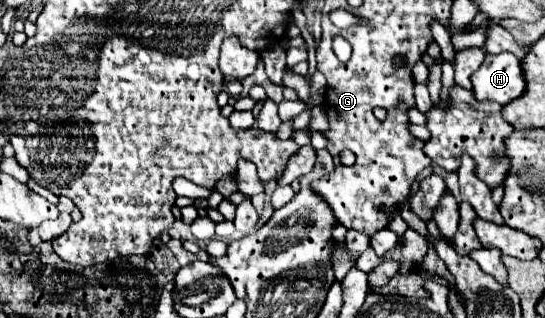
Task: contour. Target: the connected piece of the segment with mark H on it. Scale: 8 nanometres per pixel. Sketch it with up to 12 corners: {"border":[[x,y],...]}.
{"border":[[487,54],[471,76],[479,102],[501,106],[525,92],[519,58]]}

